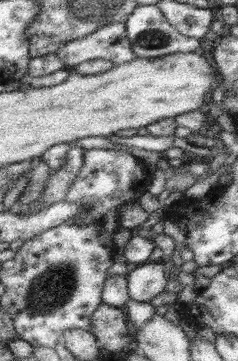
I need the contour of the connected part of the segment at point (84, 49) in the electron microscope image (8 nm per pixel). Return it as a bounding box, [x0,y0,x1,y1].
[54,22,136,69]

